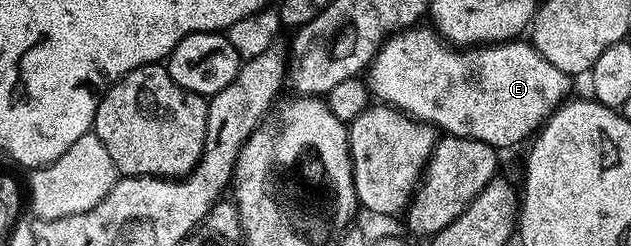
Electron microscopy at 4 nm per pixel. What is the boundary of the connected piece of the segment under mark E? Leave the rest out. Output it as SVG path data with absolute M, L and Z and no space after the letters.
M421 28L402 29L385 38L368 66L367 85L378 102L428 123L442 134L470 137L504 151L508 145L517 145L525 136L528 138L569 95L570 74L547 63L528 40L510 39L500 43L481 43L476 47L454 47L436 28Z

